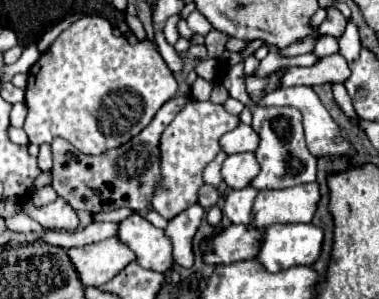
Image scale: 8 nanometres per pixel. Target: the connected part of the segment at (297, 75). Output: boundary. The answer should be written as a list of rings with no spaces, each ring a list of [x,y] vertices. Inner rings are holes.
[[[329,55],[319,59],[311,67],[293,67],[285,73],[281,85],[291,87],[291,85],[323,85],[323,83],[345,83],[349,79],[349,65],[345,57],[341,55]]]

